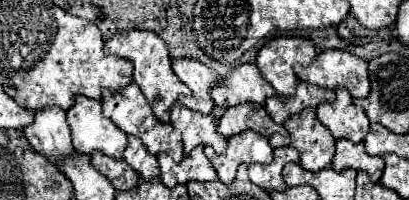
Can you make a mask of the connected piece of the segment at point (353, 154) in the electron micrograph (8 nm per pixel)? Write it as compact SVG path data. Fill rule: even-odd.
M337 139L335 147L337 151L331 161L331 167L335 171L357 169L357 171L365 171L371 181L379 181L383 173L383 159L367 155L363 143L351 143L347 139Z

